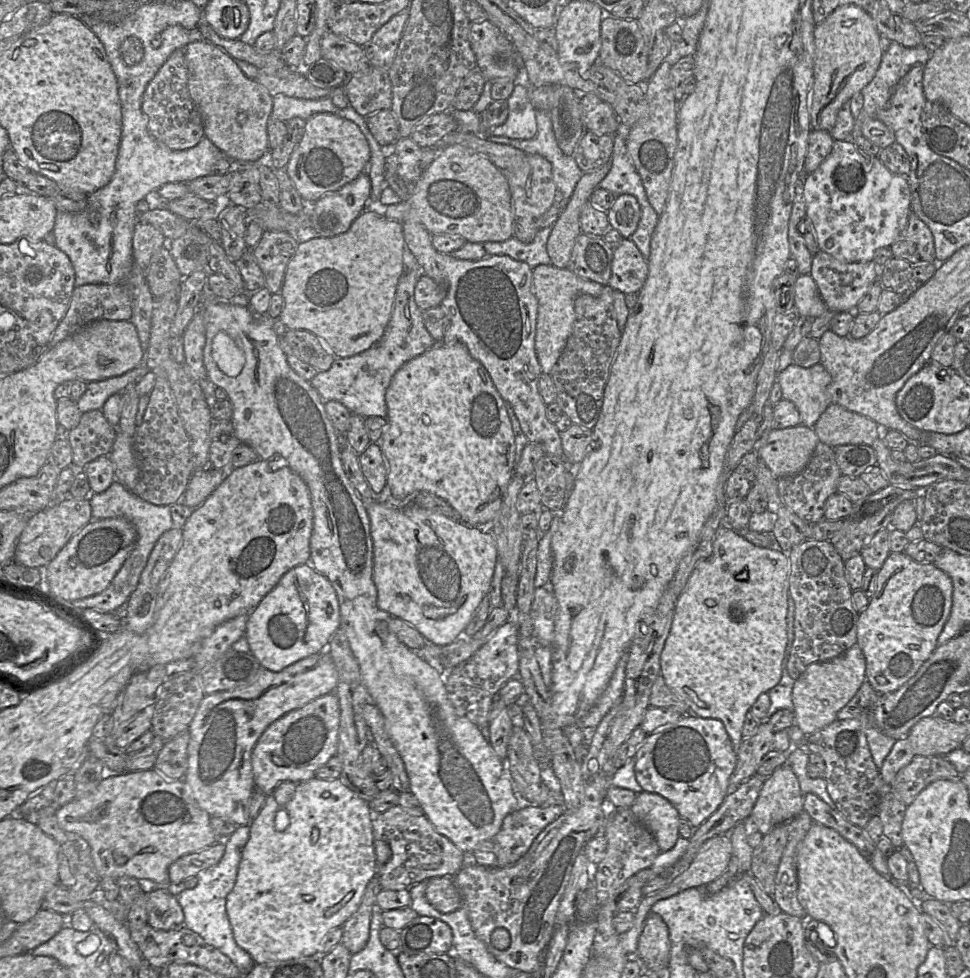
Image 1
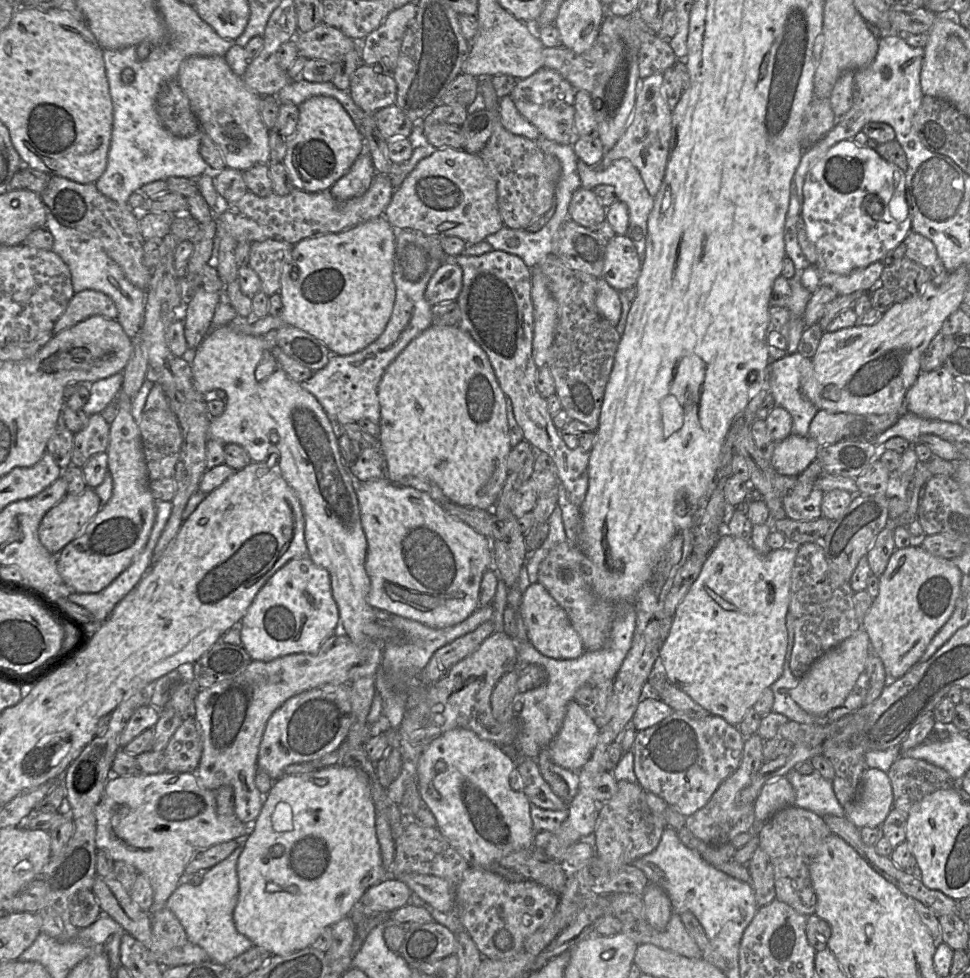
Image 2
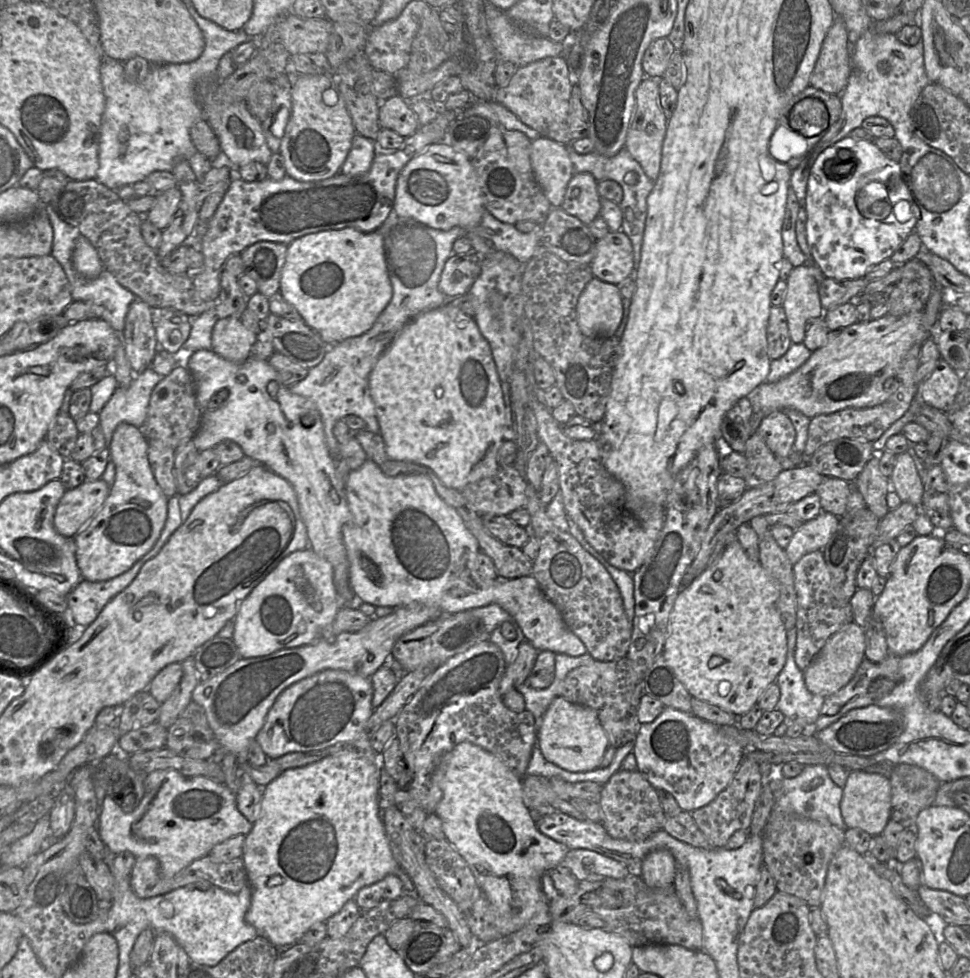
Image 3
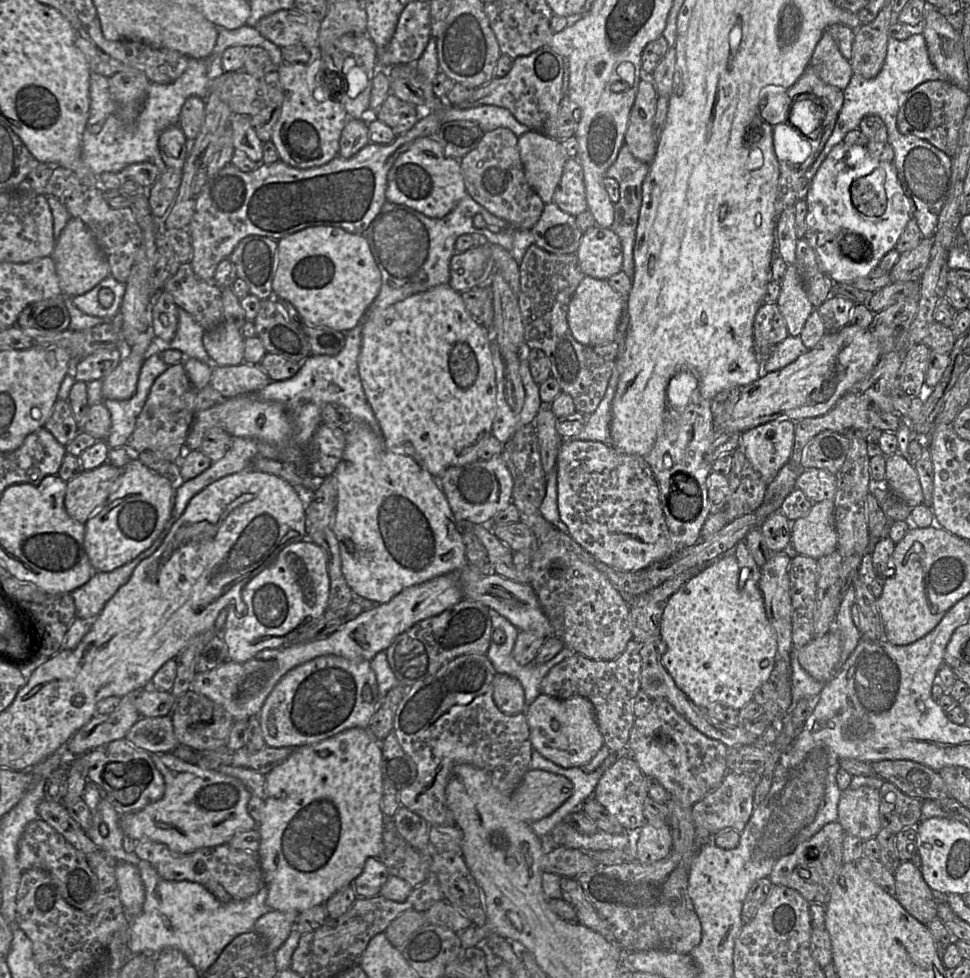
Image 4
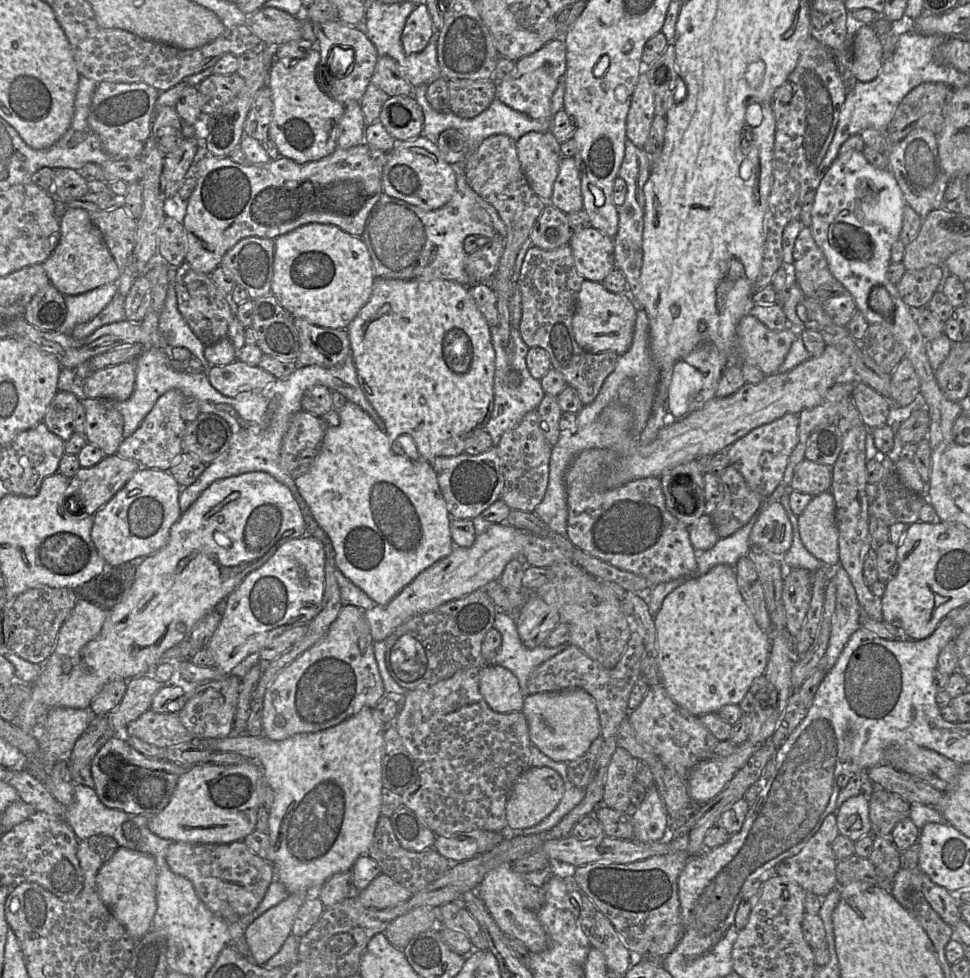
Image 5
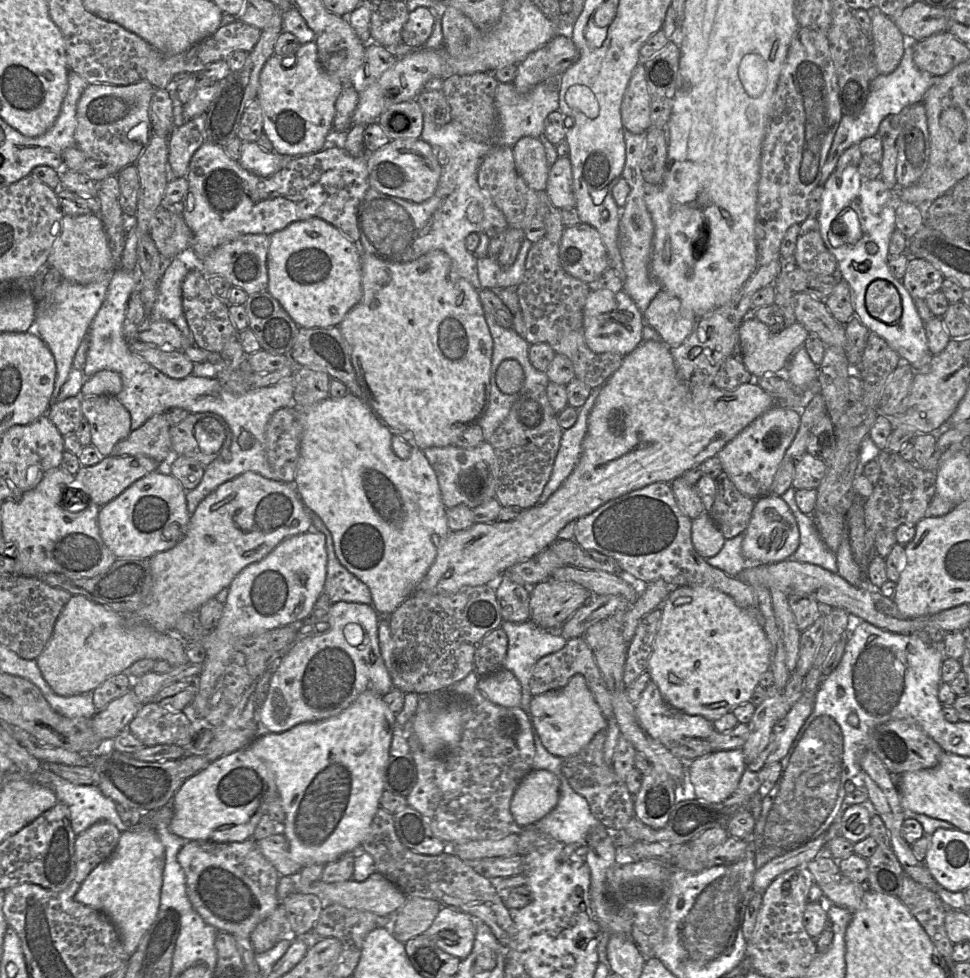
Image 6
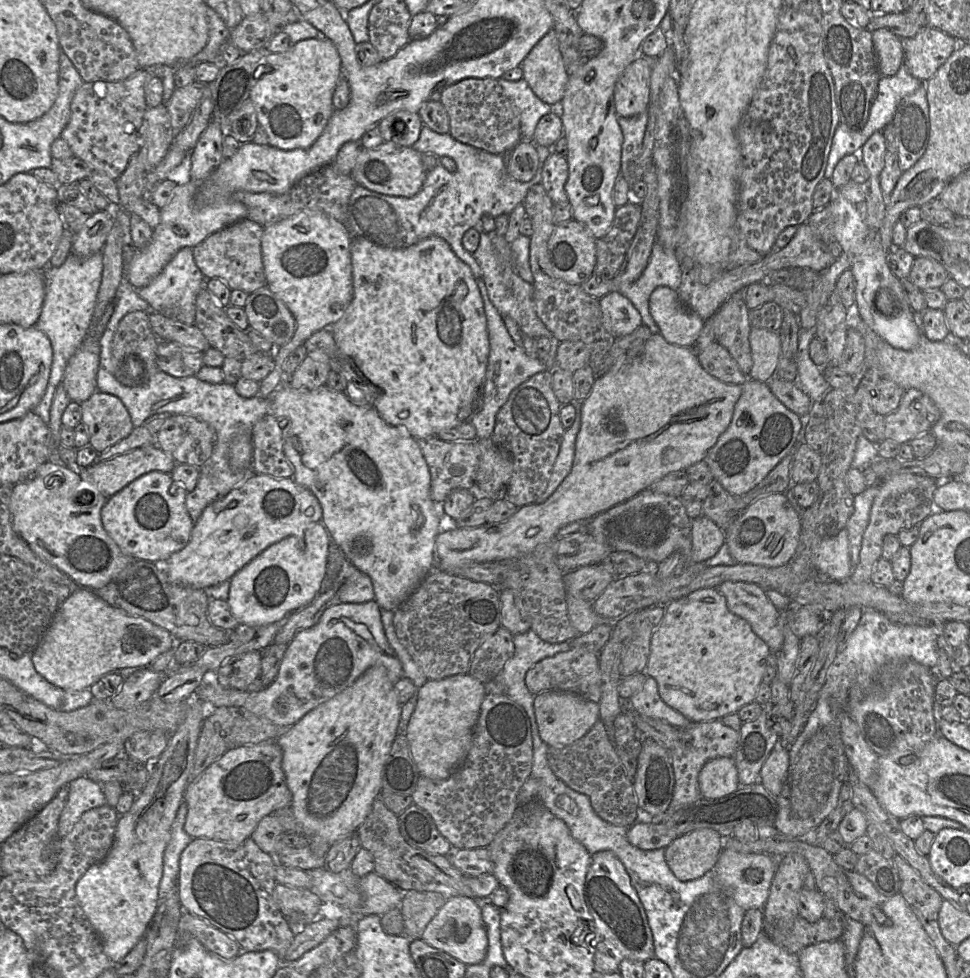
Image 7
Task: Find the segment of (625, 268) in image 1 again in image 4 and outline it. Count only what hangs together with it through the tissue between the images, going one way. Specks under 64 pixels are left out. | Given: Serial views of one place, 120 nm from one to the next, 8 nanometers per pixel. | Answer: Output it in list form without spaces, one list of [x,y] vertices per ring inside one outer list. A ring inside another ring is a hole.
[[[595,226],[585,232],[577,256],[585,276],[608,280],[622,270],[621,241],[611,228]]]

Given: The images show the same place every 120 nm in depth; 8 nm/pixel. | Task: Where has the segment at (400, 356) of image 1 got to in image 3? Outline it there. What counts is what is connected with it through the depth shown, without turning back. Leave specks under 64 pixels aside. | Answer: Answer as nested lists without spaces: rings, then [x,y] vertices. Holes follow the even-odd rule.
[[[393,209],[377,230],[384,240],[385,259],[393,289],[390,302],[366,333],[329,345],[323,360],[309,369],[306,378],[289,386],[291,392],[309,398],[316,404],[323,422],[326,445],[334,462],[342,458],[333,432],[338,420],[347,415],[358,416],[366,422],[367,431],[379,434],[369,375],[379,357],[411,320],[454,300],[454,297],[439,291],[438,283],[446,261],[453,254],[455,241],[468,234],[465,228],[458,226],[448,231],[431,228],[415,219],[398,216]]]

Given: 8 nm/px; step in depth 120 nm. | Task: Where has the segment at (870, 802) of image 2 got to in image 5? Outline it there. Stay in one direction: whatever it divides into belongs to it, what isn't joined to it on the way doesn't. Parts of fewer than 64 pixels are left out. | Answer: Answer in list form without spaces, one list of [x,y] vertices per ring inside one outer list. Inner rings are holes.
[[[854,796],[846,800],[837,814],[839,833],[856,842],[865,835],[871,835],[872,824],[869,815],[869,799]]]

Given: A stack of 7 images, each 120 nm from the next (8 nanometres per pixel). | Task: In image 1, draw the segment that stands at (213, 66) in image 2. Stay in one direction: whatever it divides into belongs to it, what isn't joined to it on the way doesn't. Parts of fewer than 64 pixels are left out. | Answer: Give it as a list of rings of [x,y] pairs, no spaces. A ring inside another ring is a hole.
[[[201,40],[184,49],[188,89],[201,114],[205,136],[230,160],[254,162],[267,155],[270,151],[267,125],[274,96],[257,81],[247,78],[235,59],[221,48]]]

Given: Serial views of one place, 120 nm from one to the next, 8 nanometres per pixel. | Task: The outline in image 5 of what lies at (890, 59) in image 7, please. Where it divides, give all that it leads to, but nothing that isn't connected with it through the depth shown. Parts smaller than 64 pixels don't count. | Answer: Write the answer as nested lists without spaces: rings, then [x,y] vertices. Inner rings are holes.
[[[869,8],[851,11],[849,15],[873,28],[882,45],[883,62],[885,58],[892,57],[898,46],[899,35],[893,30],[891,21]]]

